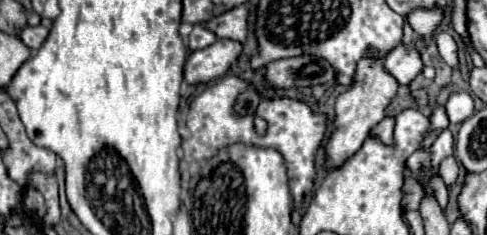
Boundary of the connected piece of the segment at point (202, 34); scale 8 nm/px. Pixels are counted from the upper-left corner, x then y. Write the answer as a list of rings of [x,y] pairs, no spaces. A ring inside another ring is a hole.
[[[199,23],[199,25],[193,27],[193,31],[189,35],[189,49],[197,51],[197,49],[203,49],[203,47],[209,47],[215,41],[217,41],[217,35],[213,35],[213,31],[209,31],[203,23]]]

